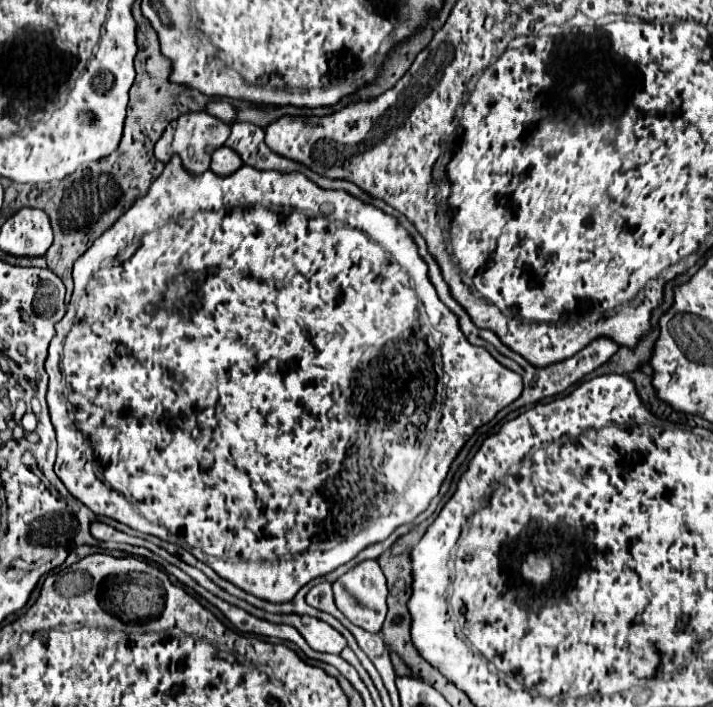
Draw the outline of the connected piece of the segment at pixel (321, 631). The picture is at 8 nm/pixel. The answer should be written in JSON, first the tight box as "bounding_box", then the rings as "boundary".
{"bounding_box":[235,597,347,655],"boundary":[[[235,597],[235,605],[249,611],[249,613],[253,613],[259,619],[267,619],[267,621],[273,621],[273,623],[285,623],[285,625],[295,627],[303,635],[303,639],[309,643],[309,647],[315,649],[315,651],[337,653],[339,655],[347,645],[345,637],[321,619],[315,619],[315,617],[309,617],[309,615],[295,615],[295,613],[289,613],[289,615],[267,613],[267,611],[257,609],[257,607],[245,603],[237,597]]]}

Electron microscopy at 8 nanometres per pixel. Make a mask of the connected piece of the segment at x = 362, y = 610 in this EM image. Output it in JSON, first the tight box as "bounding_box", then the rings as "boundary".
{"bounding_box":[333,559,387,633],"boundary":[[[365,559],[353,569],[349,569],[345,575],[341,575],[333,583],[333,593],[335,593],[335,603],[339,611],[357,627],[367,629],[369,633],[379,633],[381,625],[387,615],[387,585],[385,585],[385,575],[381,573],[381,567],[377,565],[375,559]]]}

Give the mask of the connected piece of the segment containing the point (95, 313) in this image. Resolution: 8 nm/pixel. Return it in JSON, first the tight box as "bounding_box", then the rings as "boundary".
{"bounding_box":[45,155,523,603],"boundary":[[[175,155],[165,165],[165,171],[161,173],[161,177],[157,181],[153,181],[149,193],[145,197],[137,199],[133,203],[133,207],[123,217],[119,217],[117,223],[111,229],[107,229],[91,245],[91,249],[87,249],[75,261],[75,271],[77,271],[73,275],[75,291],[73,291],[73,297],[71,297],[71,303],[67,307],[65,317],[55,327],[57,335],[51,339],[51,345],[49,345],[48,356],[45,361],[45,371],[49,376],[47,403],[49,403],[51,422],[55,433],[57,433],[57,443],[59,443],[59,453],[57,453],[57,463],[55,463],[57,477],[71,491],[71,495],[77,497],[93,513],[111,517],[111,519],[115,519],[119,523],[129,525],[135,531],[141,531],[141,533],[147,533],[147,535],[155,535],[155,537],[165,539],[169,543],[181,545],[193,557],[197,557],[199,561],[209,565],[217,575],[221,575],[229,583],[237,585],[239,589],[243,589],[247,593],[253,593],[255,597],[267,599],[271,603],[291,601],[297,595],[297,591],[305,583],[309,583],[311,579],[315,579],[319,575],[325,575],[325,573],[333,571],[335,567],[351,561],[361,549],[383,541],[399,525],[413,523],[415,517],[429,507],[431,499],[438,495],[447,476],[447,471],[449,471],[453,459],[457,457],[457,453],[461,451],[461,447],[465,445],[465,441],[475,433],[477,427],[489,423],[495,417],[493,413],[481,413],[481,409],[497,409],[497,411],[501,411],[503,407],[511,405],[521,395],[521,389],[523,389],[521,377],[517,373],[513,373],[511,369],[507,369],[501,363],[497,363],[489,355],[487,349],[475,347],[475,345],[471,345],[467,341],[467,337],[459,329],[457,317],[439,301],[437,291],[431,285],[429,277],[427,277],[427,265],[417,253],[417,245],[413,243],[409,233],[391,215],[385,215],[377,207],[367,205],[367,203],[347,195],[345,191],[325,191],[325,189],[317,187],[313,181],[309,181],[301,173],[283,175],[283,173],[275,173],[275,171],[257,171],[257,169],[253,169],[249,165],[243,165],[239,171],[235,171],[229,177],[219,177],[213,171],[205,171],[199,177],[191,177],[183,169],[179,157]]]}

